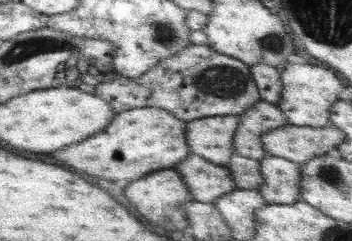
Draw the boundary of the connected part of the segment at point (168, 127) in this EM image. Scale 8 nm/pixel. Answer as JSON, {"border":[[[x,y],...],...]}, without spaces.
{"border":[[[140,107],[119,113],[106,130],[90,139],[56,150],[54,159],[101,179],[135,182],[155,171],[176,167],[190,154],[188,122],[160,107]]]}

